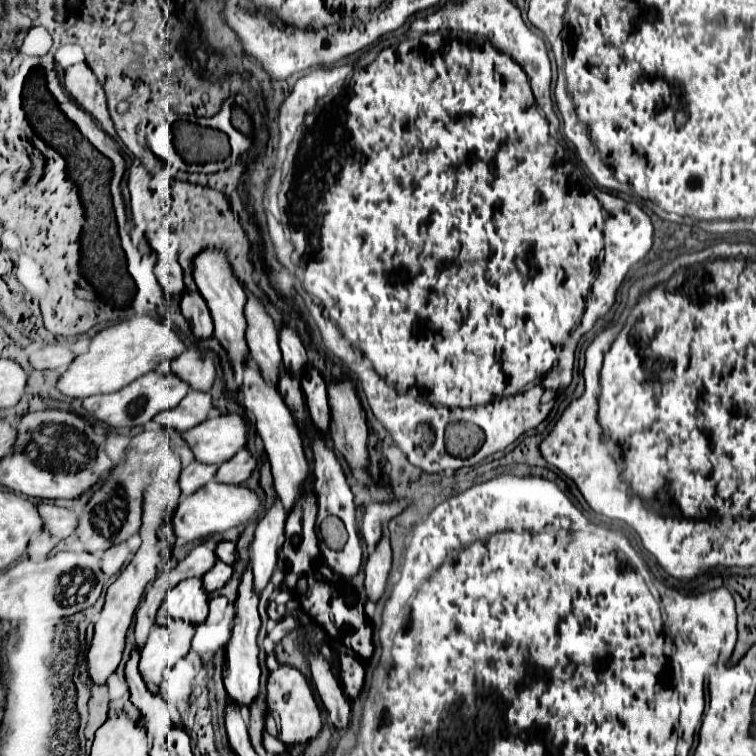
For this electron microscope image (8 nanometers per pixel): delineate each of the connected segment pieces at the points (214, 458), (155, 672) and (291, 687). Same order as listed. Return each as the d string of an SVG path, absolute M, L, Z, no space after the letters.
M238 413L216 415L200 427L184 431L196 459L204 463L226 463L248 443L248 419Z
M180 623L178 627L152 627L148 643L140 653L140 673L152 683L162 683L162 673L168 665L174 665L190 651L192 635L196 633L194 623Z
M280 665L268 677L268 723L266 731L278 737L284 745L302 745L312 741L312 737L320 735L322 719L318 703L314 701L314 693L306 681L306 677L288 665Z

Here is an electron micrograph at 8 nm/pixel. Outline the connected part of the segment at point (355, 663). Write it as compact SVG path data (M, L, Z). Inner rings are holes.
M340 653L340 683L350 701L356 701L364 689L364 667L358 659Z

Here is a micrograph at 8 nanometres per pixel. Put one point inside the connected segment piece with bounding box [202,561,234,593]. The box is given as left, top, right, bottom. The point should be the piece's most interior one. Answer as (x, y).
(219, 575)

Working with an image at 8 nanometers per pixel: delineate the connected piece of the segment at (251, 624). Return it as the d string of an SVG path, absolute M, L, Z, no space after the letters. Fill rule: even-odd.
M244 571L242 583L238 589L238 601L236 601L236 625L234 625L234 637L230 639L226 647L224 657L224 687L228 691L228 697L232 703L240 707L252 707L256 697L260 695L260 663L258 663L258 631L260 631L260 617L258 617L258 595L252 591L252 571Z

